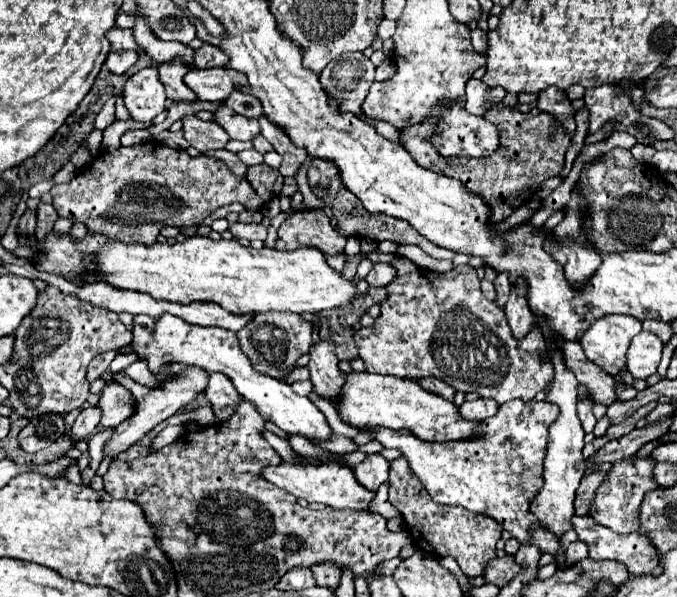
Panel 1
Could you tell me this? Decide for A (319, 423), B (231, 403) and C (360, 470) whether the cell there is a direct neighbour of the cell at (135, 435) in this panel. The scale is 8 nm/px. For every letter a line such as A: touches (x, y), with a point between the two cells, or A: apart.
A: touches (188, 369)
B: touches (207, 383)
C: apart

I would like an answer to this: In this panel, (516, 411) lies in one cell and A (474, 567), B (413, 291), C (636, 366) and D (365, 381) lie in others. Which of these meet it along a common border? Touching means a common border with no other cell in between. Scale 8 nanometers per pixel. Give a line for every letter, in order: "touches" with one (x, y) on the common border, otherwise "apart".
A: touches (447, 504)
B: touches (517, 398)
C: apart
D: touches (424, 440)

